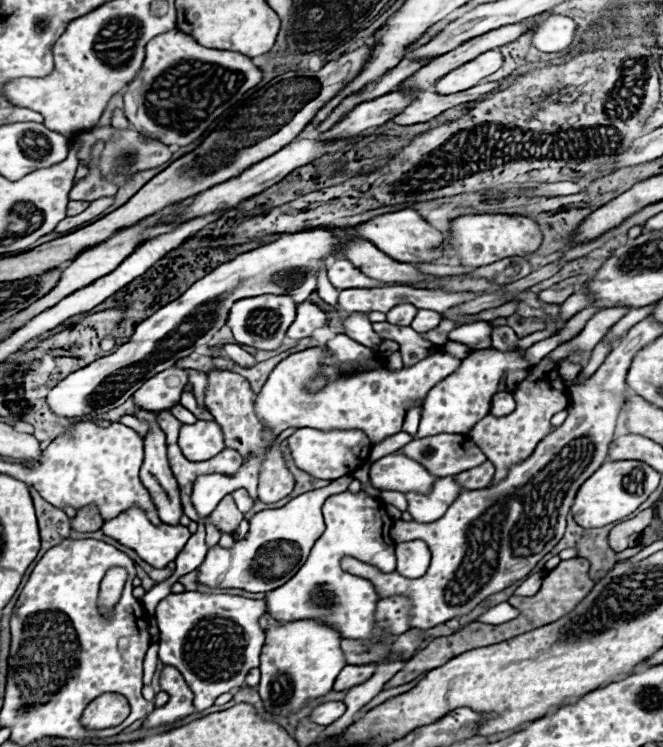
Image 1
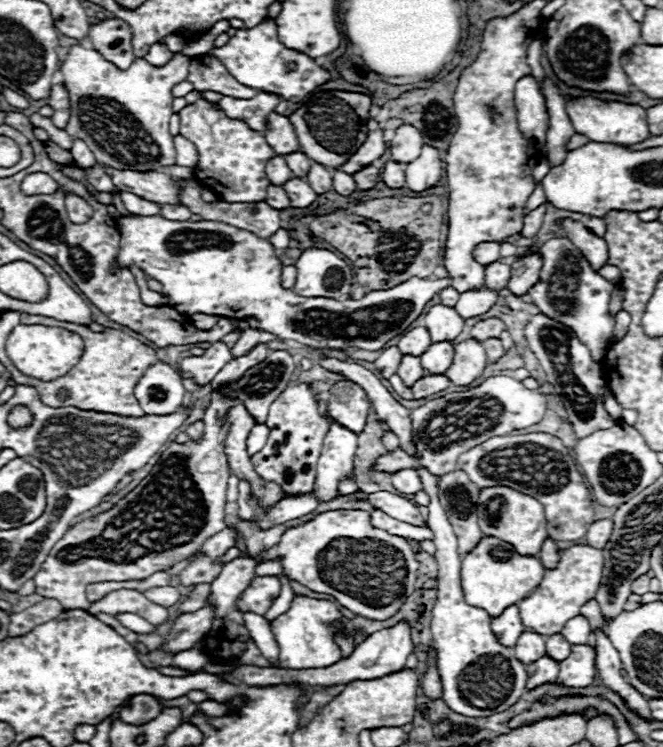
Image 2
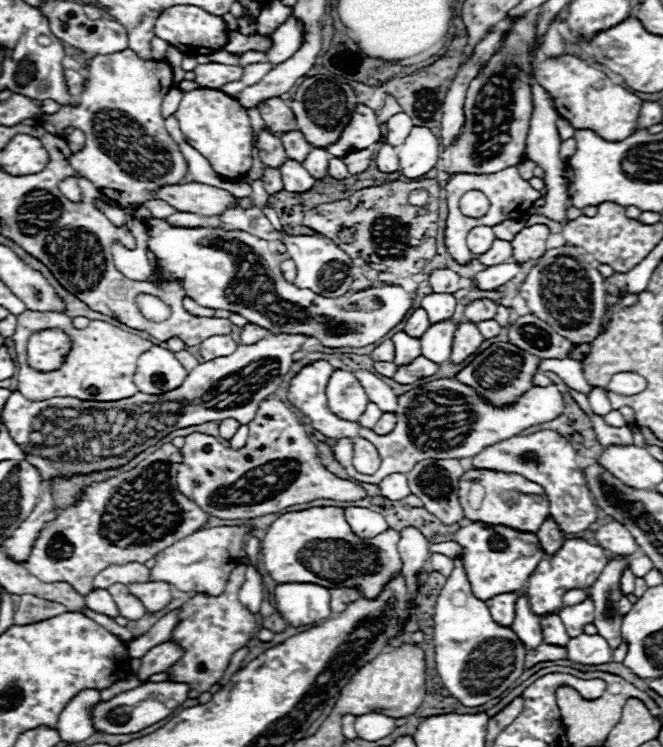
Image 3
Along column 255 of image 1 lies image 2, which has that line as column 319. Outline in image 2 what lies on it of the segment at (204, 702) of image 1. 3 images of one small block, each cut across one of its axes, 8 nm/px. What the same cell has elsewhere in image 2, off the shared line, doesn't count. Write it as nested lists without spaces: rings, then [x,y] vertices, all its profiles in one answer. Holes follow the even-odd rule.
[[[296,594],[290,608],[270,622],[272,634],[280,648],[278,666],[304,670],[304,668],[326,668],[330,664],[336,664],[342,658],[340,646],[334,642],[336,634],[344,634],[340,620],[342,614],[330,600],[316,600]]]

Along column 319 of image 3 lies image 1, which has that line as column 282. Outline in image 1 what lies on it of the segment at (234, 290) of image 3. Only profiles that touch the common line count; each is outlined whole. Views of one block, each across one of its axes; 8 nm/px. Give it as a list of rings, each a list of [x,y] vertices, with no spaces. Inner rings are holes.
[[[264,294],[234,302],[226,326],[230,326],[230,330],[234,332],[238,344],[248,344],[258,350],[276,350],[284,340],[288,326],[294,322],[294,316],[296,316],[296,302],[292,300],[292,296]]]

